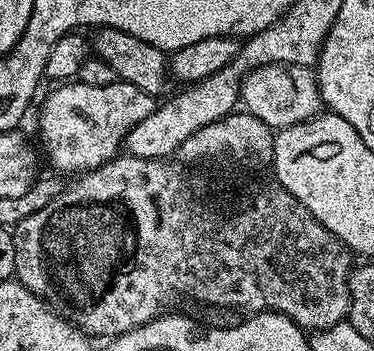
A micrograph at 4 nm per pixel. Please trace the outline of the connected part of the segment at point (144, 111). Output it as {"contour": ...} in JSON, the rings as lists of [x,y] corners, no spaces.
{"contour":[[[78,79],[72,80],[70,83],[59,83],[54,86],[55,90],[52,91],[51,94],[48,95],[47,98],[44,99],[43,101],[43,106],[40,107],[39,109],[39,141],[41,144],[43,144],[43,149],[45,152],[47,152],[47,157],[49,160],[51,160],[51,165],[55,169],[64,169],[65,172],[71,173],[67,175],[73,175],[76,174],[78,171],[86,171],[89,169],[100,169],[100,167],[105,164],[107,161],[112,161],[115,156],[124,148],[125,142],[127,140],[127,133],[130,129],[133,127],[137,127],[137,123],[141,123],[141,119],[146,119],[150,113],[155,109],[155,106],[157,104],[156,98],[152,96],[152,94],[146,93],[145,91],[141,91],[141,87],[133,87],[133,83],[125,83],[124,81],[121,80],[116,80],[113,83],[109,83],[105,87],[89,87],[87,84],[84,83],[84,81],[80,81]]]}

